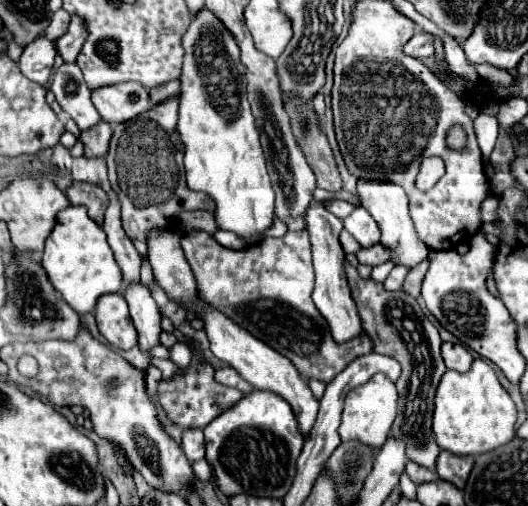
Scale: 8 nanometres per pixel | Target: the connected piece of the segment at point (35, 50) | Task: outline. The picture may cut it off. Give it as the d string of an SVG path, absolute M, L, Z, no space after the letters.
M37 37L35 41L31 41L21 59L21 73L39 85L45 85L51 77L51 69L53 69L53 59L55 59L55 45L47 39L47 37Z

